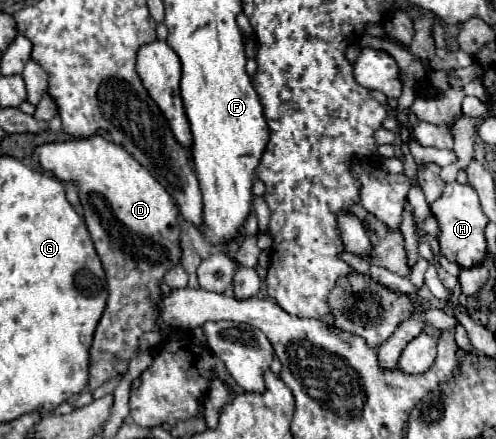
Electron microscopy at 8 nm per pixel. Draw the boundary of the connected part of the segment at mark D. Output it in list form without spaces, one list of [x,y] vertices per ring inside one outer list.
[[[95,134],[95,136],[91,136],[91,138],[83,138],[83,140],[67,140],[67,142],[43,144],[43,146],[39,146],[39,148],[35,148],[35,152],[37,152],[37,156],[39,156],[41,166],[43,166],[45,170],[53,172],[59,180],[63,180],[63,182],[77,180],[77,182],[79,182],[79,200],[81,200],[81,204],[83,204],[83,208],[85,208],[83,216],[85,216],[87,228],[89,228],[89,232],[91,232],[95,250],[97,250],[97,254],[99,254],[99,258],[101,258],[103,268],[105,268],[105,274],[107,274],[109,298],[107,298],[105,312],[103,312],[103,316],[101,316],[101,320],[99,320],[99,324],[97,324],[97,330],[95,330],[95,336],[93,336],[93,344],[91,344],[91,350],[89,350],[89,388],[95,390],[95,388],[99,388],[101,384],[109,382],[111,378],[125,374],[125,372],[127,372],[127,366],[129,366],[129,360],[137,354],[137,350],[139,350],[139,346],[141,346],[141,336],[143,336],[145,332],[151,332],[151,330],[157,328],[157,320],[159,320],[159,310],[157,310],[157,306],[161,304],[161,288],[159,288],[159,286],[161,286],[161,282],[163,282],[163,276],[165,276],[171,268],[175,268],[175,266],[179,264],[179,260],[181,260],[181,246],[179,246],[181,224],[179,224],[179,218],[177,218],[177,216],[179,216],[179,208],[177,208],[177,202],[173,200],[173,196],[149,174],[147,168],[143,168],[123,146],[109,142],[109,140],[105,140],[103,136],[99,136],[99,134]]]

